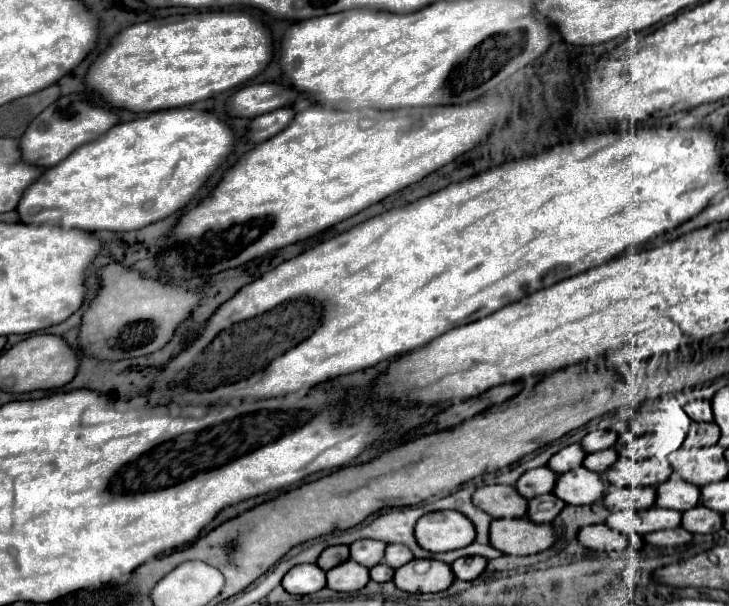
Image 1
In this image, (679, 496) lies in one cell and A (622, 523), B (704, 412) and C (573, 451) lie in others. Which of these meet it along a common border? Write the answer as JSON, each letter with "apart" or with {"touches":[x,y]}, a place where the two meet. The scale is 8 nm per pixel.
{"A":{"touches":[668,508]},"B":"apart","C":"apart"}

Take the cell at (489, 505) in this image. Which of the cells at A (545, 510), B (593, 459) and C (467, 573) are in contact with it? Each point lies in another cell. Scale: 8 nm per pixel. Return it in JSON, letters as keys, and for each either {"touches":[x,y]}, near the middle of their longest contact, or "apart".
{"A":{"touches":[527,508]},"B":"apart","C":"apart"}

